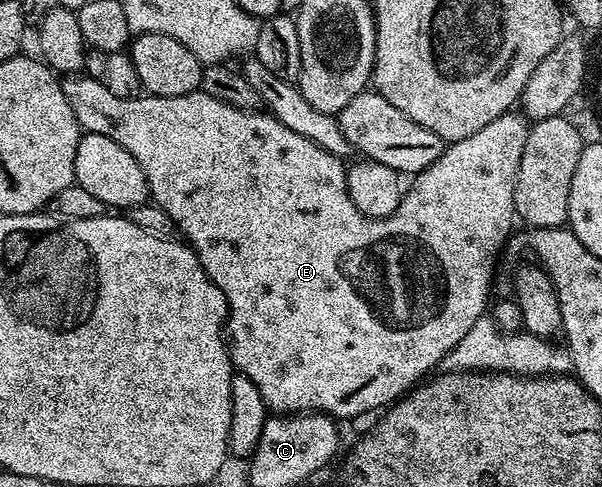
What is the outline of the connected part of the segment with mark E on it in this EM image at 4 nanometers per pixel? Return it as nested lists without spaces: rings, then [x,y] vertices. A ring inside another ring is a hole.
[[[65,75],[60,78],[60,82],[63,95],[67,95],[67,103],[71,103],[71,111],[75,111],[75,119],[85,133],[107,135],[107,139],[115,139],[115,143],[119,143],[123,151],[131,151],[135,163],[143,167],[152,204],[158,205],[160,209],[167,211],[167,215],[171,215],[177,225],[178,234],[199,259],[211,283],[215,283],[215,287],[223,291],[229,304],[229,360],[233,362],[236,372],[247,375],[247,379],[251,379],[251,383],[259,387],[259,395],[263,395],[266,410],[277,415],[316,411],[328,413],[334,419],[357,417],[360,413],[371,412],[372,409],[384,410],[404,397],[426,374],[436,370],[436,365],[448,358],[455,343],[459,343],[459,339],[463,339],[463,335],[467,335],[467,331],[475,327],[480,317],[486,316],[489,288],[493,285],[493,264],[497,261],[497,252],[504,247],[505,240],[513,229],[513,221],[515,222],[515,179],[519,171],[519,159],[523,155],[523,147],[527,143],[531,128],[530,122],[520,112],[510,111],[499,115],[499,119],[494,119],[487,123],[487,127],[475,131],[475,135],[467,135],[467,139],[446,144],[439,159],[435,159],[431,167],[412,178],[413,186],[404,190],[395,212],[386,217],[368,217],[363,215],[363,211],[359,211],[359,207],[355,207],[355,203],[351,203],[345,178],[346,162],[331,155],[331,151],[323,151],[323,147],[311,143],[311,139],[295,135],[291,127],[283,127],[283,123],[279,123],[279,119],[275,119],[268,112],[240,109],[233,107],[231,103],[219,103],[219,99],[211,99],[211,95],[200,91],[174,97],[120,97],[107,91],[103,83],[95,83],[95,79],[88,75]]]

